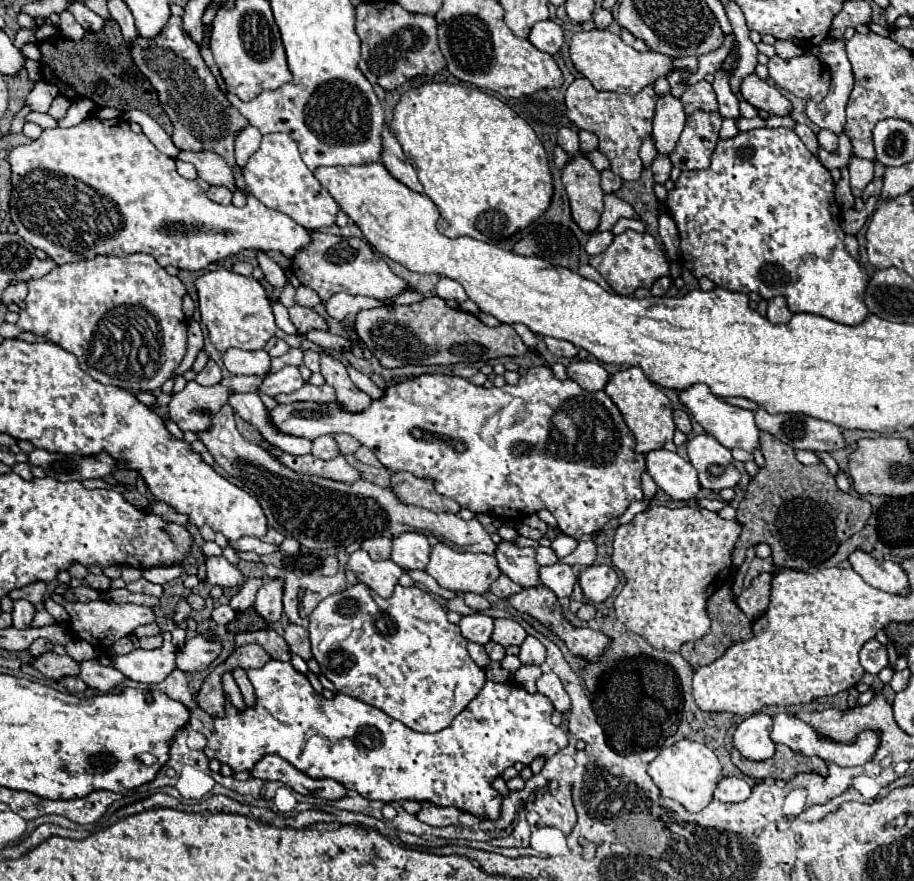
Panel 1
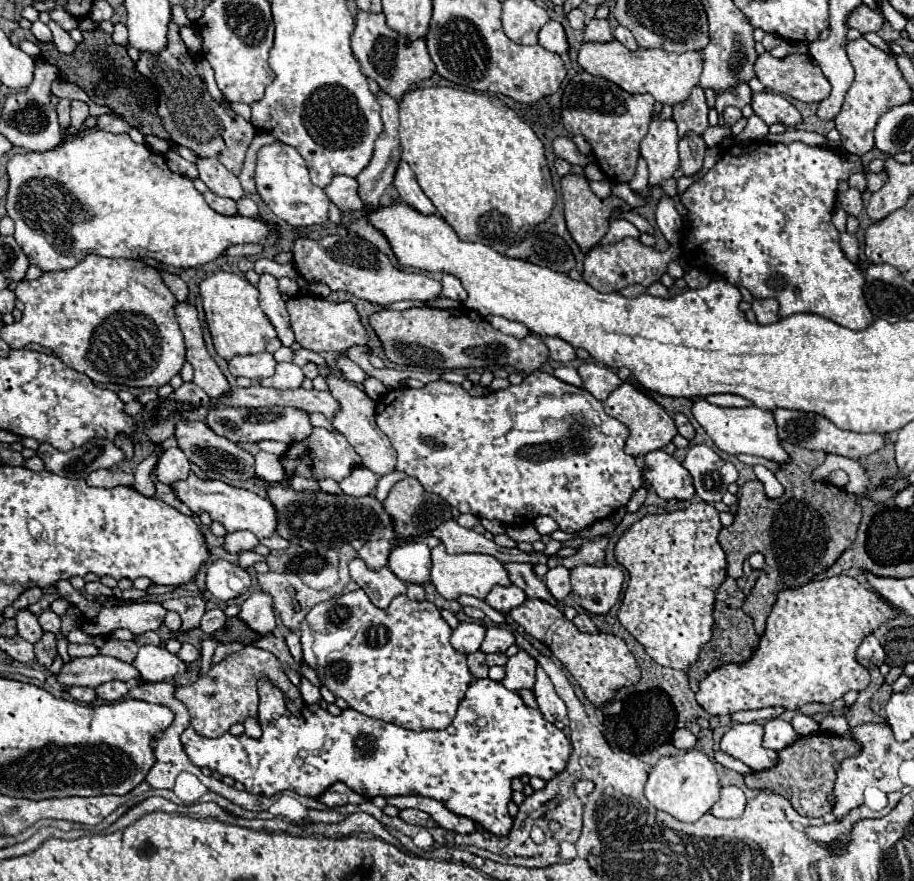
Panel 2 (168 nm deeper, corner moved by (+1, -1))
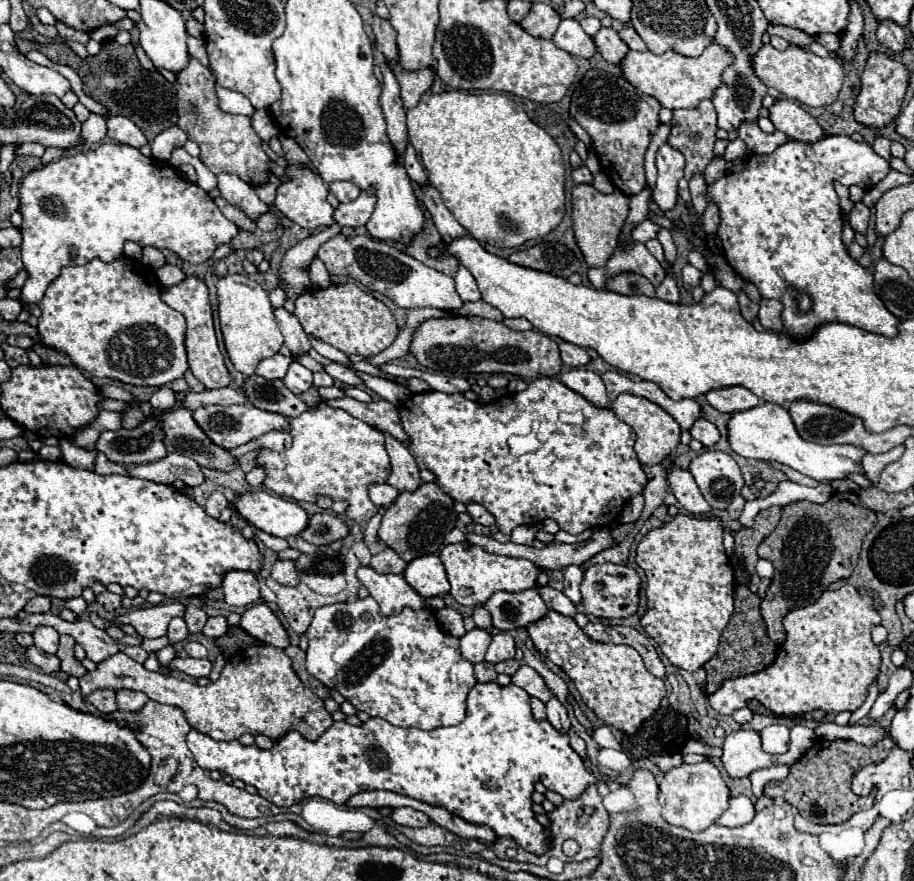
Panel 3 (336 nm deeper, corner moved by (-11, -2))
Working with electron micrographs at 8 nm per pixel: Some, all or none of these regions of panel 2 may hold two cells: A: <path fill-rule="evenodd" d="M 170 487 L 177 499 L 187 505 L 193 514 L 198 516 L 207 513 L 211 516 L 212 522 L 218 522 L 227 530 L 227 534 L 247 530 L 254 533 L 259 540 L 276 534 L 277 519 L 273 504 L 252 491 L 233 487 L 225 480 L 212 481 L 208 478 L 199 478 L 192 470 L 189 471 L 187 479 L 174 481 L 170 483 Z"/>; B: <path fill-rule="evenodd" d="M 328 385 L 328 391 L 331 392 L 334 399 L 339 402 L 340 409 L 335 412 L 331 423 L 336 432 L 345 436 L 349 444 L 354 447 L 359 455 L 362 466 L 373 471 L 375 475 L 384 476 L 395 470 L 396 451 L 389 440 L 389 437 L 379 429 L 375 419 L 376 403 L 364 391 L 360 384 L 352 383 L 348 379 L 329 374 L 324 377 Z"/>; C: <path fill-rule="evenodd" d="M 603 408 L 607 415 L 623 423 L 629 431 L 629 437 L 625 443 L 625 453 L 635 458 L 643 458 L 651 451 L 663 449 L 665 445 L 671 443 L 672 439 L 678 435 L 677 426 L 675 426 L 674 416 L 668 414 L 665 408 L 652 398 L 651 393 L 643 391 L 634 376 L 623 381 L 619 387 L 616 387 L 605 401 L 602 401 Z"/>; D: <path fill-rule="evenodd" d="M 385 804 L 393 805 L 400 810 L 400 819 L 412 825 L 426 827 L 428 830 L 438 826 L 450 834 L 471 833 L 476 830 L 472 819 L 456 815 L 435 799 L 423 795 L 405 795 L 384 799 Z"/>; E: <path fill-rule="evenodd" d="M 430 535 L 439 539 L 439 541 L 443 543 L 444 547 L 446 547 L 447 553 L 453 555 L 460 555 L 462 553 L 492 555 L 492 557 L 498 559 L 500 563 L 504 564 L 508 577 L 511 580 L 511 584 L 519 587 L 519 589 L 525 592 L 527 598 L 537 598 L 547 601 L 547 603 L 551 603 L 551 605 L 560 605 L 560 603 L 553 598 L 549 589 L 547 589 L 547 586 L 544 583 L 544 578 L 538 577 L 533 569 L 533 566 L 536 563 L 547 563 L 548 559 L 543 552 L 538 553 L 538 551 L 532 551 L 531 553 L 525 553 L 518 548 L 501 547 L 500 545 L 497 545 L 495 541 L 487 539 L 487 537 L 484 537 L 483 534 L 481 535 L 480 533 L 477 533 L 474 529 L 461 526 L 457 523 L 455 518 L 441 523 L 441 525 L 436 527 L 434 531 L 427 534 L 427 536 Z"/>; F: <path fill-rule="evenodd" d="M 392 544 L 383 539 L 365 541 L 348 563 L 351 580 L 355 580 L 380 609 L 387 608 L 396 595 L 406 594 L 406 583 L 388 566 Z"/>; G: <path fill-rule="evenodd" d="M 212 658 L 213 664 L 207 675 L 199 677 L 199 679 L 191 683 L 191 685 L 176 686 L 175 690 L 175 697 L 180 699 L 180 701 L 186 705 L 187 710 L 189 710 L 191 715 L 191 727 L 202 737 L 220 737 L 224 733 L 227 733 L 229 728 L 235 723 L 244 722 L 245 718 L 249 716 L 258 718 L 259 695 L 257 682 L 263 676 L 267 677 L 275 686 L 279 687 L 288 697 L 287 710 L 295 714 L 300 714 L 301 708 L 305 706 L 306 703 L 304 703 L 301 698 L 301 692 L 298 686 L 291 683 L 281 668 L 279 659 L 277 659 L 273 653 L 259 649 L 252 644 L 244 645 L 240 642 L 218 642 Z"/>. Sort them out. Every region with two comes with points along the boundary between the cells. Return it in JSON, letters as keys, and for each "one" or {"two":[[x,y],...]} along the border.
{"A":"one","B":"one","C":"one","D":{"two":[[400,810],[407,807],[424,810],[437,825]]},"E":{"two":[[504,564],[509,561],[519,561],[530,562],[533,565]]},"F":{"two":[[356,556],[372,569],[387,566]]},"G":{"two":[[246,645],[229,654],[212,665]]}}

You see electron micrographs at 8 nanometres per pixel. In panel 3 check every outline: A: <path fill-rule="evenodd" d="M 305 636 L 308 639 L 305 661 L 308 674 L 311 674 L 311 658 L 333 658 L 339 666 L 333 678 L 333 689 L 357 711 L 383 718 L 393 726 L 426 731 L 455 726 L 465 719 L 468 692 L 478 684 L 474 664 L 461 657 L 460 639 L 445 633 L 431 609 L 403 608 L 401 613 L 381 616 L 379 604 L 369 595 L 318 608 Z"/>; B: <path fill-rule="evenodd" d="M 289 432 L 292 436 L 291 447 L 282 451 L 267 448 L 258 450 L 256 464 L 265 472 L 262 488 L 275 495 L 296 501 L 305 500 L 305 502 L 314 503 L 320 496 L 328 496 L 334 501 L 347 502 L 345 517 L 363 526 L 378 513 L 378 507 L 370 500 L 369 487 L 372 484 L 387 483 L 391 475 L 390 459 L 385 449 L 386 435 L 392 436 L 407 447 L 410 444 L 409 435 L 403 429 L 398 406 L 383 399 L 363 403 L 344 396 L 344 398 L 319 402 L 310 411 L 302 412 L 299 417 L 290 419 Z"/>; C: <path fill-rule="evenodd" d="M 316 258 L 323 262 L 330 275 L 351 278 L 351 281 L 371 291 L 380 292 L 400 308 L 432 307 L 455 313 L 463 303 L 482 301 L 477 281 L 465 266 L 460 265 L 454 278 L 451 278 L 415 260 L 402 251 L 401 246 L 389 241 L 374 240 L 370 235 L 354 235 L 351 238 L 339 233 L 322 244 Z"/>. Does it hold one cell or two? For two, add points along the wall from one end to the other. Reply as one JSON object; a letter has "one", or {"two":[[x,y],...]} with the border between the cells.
{"A":"one","B":{"two":[[326,403],[333,407],[345,409],[355,417],[373,425],[386,434]]},"C":{"two":[[454,278],[456,293],[464,302]]}}

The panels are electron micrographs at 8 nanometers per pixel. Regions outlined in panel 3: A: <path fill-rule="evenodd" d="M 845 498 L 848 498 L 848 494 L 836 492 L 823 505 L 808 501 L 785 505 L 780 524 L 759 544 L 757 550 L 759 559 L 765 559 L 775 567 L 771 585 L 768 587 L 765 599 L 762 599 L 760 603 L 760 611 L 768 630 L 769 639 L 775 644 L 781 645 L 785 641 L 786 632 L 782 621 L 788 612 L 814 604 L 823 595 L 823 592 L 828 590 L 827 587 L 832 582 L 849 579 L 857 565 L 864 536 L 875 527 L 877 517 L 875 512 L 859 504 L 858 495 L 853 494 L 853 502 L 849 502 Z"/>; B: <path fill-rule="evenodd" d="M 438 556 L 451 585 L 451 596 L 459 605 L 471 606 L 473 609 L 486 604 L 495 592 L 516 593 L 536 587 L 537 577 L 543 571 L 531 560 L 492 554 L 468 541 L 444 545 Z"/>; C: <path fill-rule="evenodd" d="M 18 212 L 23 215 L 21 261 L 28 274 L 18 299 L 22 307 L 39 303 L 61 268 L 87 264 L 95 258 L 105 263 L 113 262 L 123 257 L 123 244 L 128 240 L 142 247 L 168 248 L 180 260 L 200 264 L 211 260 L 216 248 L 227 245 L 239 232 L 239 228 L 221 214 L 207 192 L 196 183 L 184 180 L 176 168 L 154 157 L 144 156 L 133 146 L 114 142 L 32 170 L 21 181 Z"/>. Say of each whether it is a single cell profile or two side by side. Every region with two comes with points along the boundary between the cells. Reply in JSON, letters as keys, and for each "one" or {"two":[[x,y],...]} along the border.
{"A":"one","B":"one","C":"one"}

